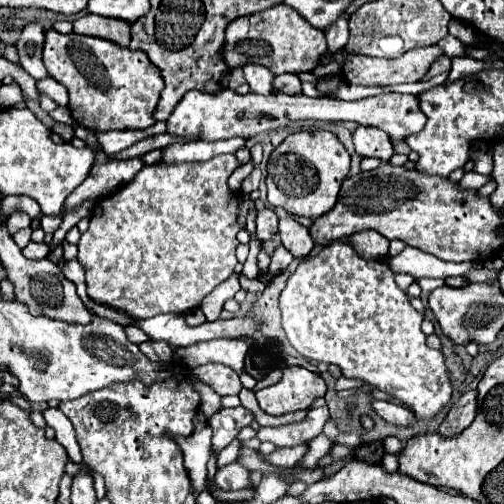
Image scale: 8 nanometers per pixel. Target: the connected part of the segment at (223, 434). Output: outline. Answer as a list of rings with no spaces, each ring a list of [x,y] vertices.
[[[245,407],[235,409],[219,409],[209,417],[209,427],[213,431],[213,449],[219,453],[223,447],[227,447],[237,433],[247,427],[253,421],[253,415]]]

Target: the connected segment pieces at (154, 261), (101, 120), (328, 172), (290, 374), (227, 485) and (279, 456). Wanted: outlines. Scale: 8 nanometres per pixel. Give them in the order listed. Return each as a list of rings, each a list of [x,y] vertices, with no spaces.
[[[219,155],[205,163],[181,163],[181,167],[161,167],[161,163],[145,165],[133,183],[99,199],[93,207],[91,225],[77,243],[77,261],[85,271],[87,295],[139,319],[161,313],[187,313],[199,307],[205,295],[233,275],[237,265],[235,247],[239,241],[235,235],[239,225],[235,217],[241,199],[227,187],[227,179],[237,167],[235,155]]]
[[[55,29],[47,31],[47,41],[43,47],[43,63],[47,67],[47,73],[57,79],[61,85],[69,91],[69,111],[73,119],[87,127],[89,131],[103,133],[113,129],[147,129],[155,125],[155,109],[161,99],[161,91],[165,89],[165,81],[161,75],[161,69],[155,67],[145,51],[131,51],[129,47],[121,47],[113,41],[99,39],[99,37],[87,37],[87,35],[61,35]]]
[[[311,131],[289,135],[269,157],[267,201],[293,215],[321,217],[337,201],[341,181],[349,173],[349,153],[331,131]]]
[[[299,365],[283,369],[283,379],[277,385],[255,391],[259,407],[267,415],[285,415],[299,409],[309,409],[317,397],[327,391],[325,381]]]
[[[229,463],[225,467],[219,467],[215,473],[215,483],[223,491],[237,491],[247,489],[249,485],[249,471],[239,463]]]
[[[303,443],[303,445],[295,445],[295,447],[279,447],[275,449],[275,453],[271,455],[263,456],[261,458],[267,463],[273,463],[273,465],[279,465],[279,467],[293,467],[295,463],[299,463],[303,459],[303,455],[307,453],[307,447],[309,443]]]

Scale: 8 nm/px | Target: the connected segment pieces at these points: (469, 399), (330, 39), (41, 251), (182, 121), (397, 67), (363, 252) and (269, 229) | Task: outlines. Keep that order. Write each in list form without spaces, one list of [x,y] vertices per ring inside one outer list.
[[[475,391],[463,393],[463,397],[447,413],[447,417],[441,423],[437,433],[443,435],[443,437],[459,435],[463,429],[467,429],[473,423],[475,411],[477,411],[477,395],[475,395]]]
[[[347,11],[345,17],[339,19],[339,23],[333,23],[333,27],[329,27],[329,31],[325,31],[327,35],[327,43],[329,43],[329,49],[335,53],[339,49],[345,47],[347,39],[349,39],[349,29],[347,29],[347,19],[349,19],[351,11]]]
[[[30,241],[29,244],[22,250],[22,254],[27,259],[39,260],[45,258],[45,255],[49,253],[49,247],[47,247],[47,243],[36,243]]]
[[[221,89],[215,93],[205,91],[187,91],[183,99],[175,105],[173,113],[167,119],[167,133],[193,139],[193,141],[219,141],[231,137],[253,139],[269,131],[281,129],[291,121],[299,119],[323,119],[323,121],[353,121],[367,127],[377,127],[385,131],[393,141],[407,141],[409,135],[419,133],[425,127],[425,113],[419,109],[419,95],[405,93],[385,93],[377,97],[367,97],[359,101],[343,101],[329,97],[307,97],[307,95],[239,95],[233,89]]]
[[[437,45],[431,47],[419,47],[403,53],[397,59],[381,59],[381,57],[369,57],[369,55],[351,55],[341,65],[341,75],[353,85],[360,86],[389,86],[419,81],[431,67],[431,63],[441,55],[443,51]]]
[[[373,229],[355,233],[347,238],[359,257],[371,261],[383,261],[389,255],[389,239],[379,235]]]
[[[269,207],[259,209],[257,211],[257,219],[255,219],[255,223],[257,223],[257,237],[261,241],[271,239],[271,235],[277,233],[277,221],[279,219],[277,219],[277,215],[275,215],[273,209],[269,209]]]

